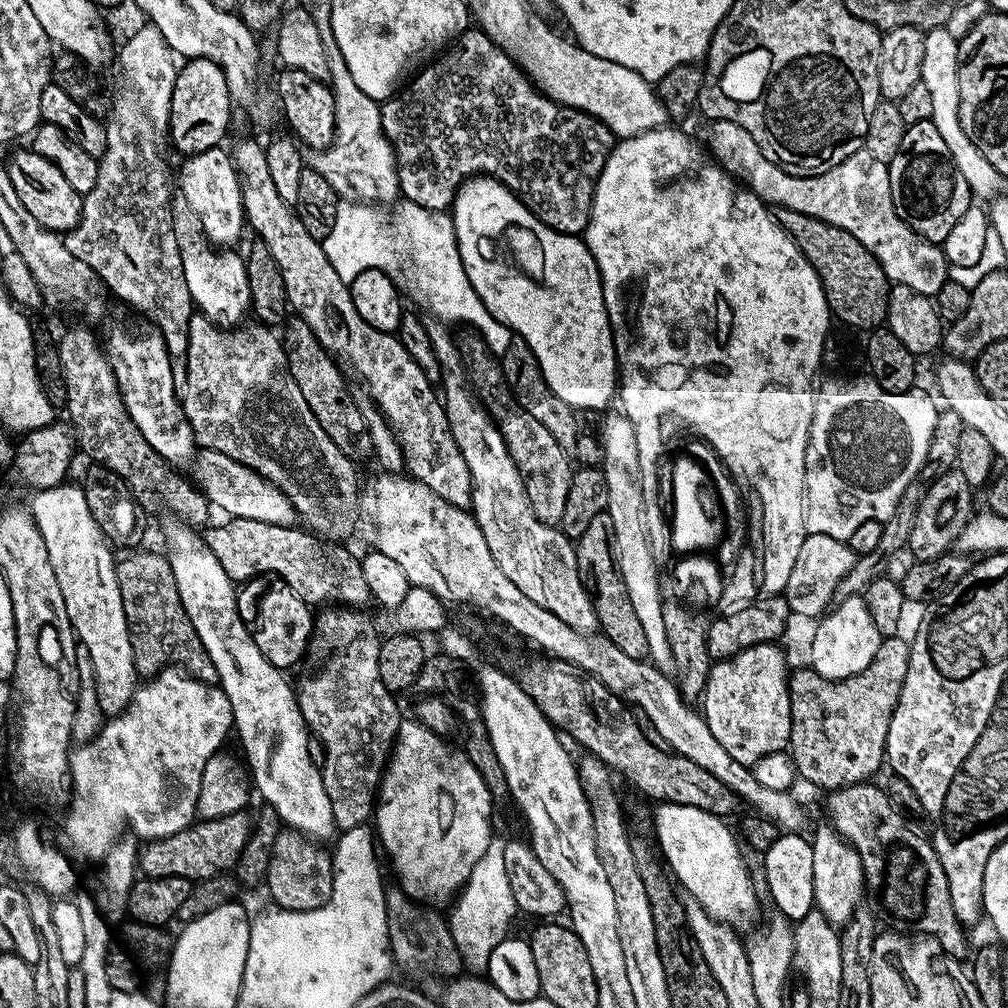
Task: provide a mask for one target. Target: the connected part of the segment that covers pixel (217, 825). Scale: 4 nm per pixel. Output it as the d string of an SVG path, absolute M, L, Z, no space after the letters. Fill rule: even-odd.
M247 811L226 814L221 820L200 820L183 828L178 834L150 840L138 852L138 868L144 876L166 878L177 876L190 881L209 880L225 869L235 869L240 855L252 833L253 817ZM228 867L228 868L224 868Z

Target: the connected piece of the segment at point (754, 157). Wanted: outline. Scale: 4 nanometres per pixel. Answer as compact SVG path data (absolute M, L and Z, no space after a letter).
M714 120L711 121L710 128L712 128L712 133L708 136L709 145L707 144L710 155L713 161L719 164L729 176L743 182L769 206L798 210L798 214L818 218L830 226L838 226L842 230L854 234L854 238L858 238L858 242L862 242L862 246L866 246L866 250L870 250L870 254L874 254L874 258L878 258L882 270L892 284L910 286L910 290L914 290L918 294L935 297L936 292L942 290L944 283L950 279L950 265L947 258L944 257L943 247L922 239L914 229L906 226L906 222L902 222L902 218L898 218L898 214L894 210L894 202L890 198L888 165L885 161L874 158L874 154L861 150L850 154L850 158L846 158L846 162L817 176L791 176L779 164L770 162L770 158L766 158L762 154L762 150L758 150L758 142L754 142L754 138L750 138L750 134L746 134L746 130L742 130L742 126L738 126L738 122Z

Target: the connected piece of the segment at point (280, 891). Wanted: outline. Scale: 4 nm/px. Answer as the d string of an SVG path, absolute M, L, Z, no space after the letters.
M281 827L274 838L266 877L266 889L272 895L271 903L275 907L305 912L328 901L332 893L332 857L320 848L323 847L317 841L305 836L297 828Z

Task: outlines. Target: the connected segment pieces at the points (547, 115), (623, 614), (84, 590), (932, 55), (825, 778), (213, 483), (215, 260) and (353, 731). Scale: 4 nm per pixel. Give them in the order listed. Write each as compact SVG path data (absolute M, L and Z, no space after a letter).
M476 26L461 32L431 63L421 67L411 77L410 83L412 85L408 89L405 87L403 90L397 91L391 98L383 101L380 110L382 130L396 155L396 173L400 179L400 196L407 203L417 204L431 212L443 212L451 209L461 184L466 183L474 176L491 176L492 179L505 184L538 219L546 226L553 228L555 232L583 233L588 226L589 218L592 217L592 199L596 193L596 183L604 169L604 162L610 158L614 147L613 134L602 121L588 116L585 112L579 112L577 108L564 108L561 104L554 103L524 75L516 61L504 49L499 48L486 33L480 31L479 27Z
M607 512L598 514L598 518L594 518L594 522L590 522L590 527L586 529L586 534L582 534L582 538L575 541L574 547L576 549L576 561L578 562L580 577L588 595L592 597L592 605L596 611L596 622L599 631L610 642L614 642L614 646L618 646L618 650L622 650L622 654L627 654L629 658L634 658L635 660L645 659L648 654L646 634L642 631L642 622L638 622L638 614L634 614L634 606L630 606L630 594L626 594L626 582L622 582L620 571L617 570L614 562L612 527L610 526L610 518Z
M65 482L53 488L39 489L33 495L36 497L33 498L32 504L30 503L30 511L34 522L38 526L38 530L42 534L42 542L46 542L46 554L50 554L50 566L54 566L54 575L58 578L58 587L62 589L62 602L66 602L66 614L70 618L77 641L84 644L86 650L90 650L90 662L94 666L94 674L96 675L96 693L98 694L101 713L113 717L120 715L127 708L138 687L138 673L136 663L134 662L134 650L130 646L130 630L126 626L126 610L122 610L122 590L118 590L118 578L116 577L117 561L115 559L112 560L112 552L108 549L109 541L106 539L106 533L100 527L100 523L96 521L96 515L90 510L90 506L86 502L86 494L83 487L79 483L72 483Z
M948 27L927 29L924 32L924 57L922 58L920 83L926 86L926 90L930 90L931 119L934 126L938 126L938 134L942 134L942 142L946 142L952 155L952 161L956 163L956 169L971 186L973 197L980 198L980 196L988 195L991 197L1003 189L1000 187L1006 184L1006 180L1005 177L998 174L998 170L994 170L994 166L990 166L990 162L986 162L986 158L978 150L978 146L974 146L974 142L970 142L970 138L966 138L960 125L958 118L959 49L960 42L954 38L954 34L950 34Z
M903 635L885 636L881 639L878 646L878 654L874 654L874 662L870 662L870 666L866 666L866 670L862 670L858 674L854 674L845 680L827 680L822 678L822 674L818 674L810 666L804 666L791 673L788 678L788 693L790 694L790 706L792 707L792 739L790 741L790 755L792 761L796 763L796 774L801 781L809 780L816 788L824 788L823 790L835 790L838 788L848 788L851 784L859 784L872 778L872 775L879 770L880 764L885 763L884 747L886 746L886 734L890 730L890 718L894 714L894 710L898 706L898 698L902 694L902 686L904 679L908 673L910 666L910 644L907 639L903 640Z
M205 448L195 457L195 464L194 480L199 491L203 492L213 509L221 508L226 514L225 517L254 518L254 522L270 522L289 526L297 523L296 511L286 498L286 494L282 494L282 490L278 490L278 486L274 486L269 480L262 478L254 469L246 467L242 462L213 448Z
M177 195L173 199L171 220L174 226L174 238L178 243L178 252L182 259L186 286L190 290L193 305L214 324L239 325L236 323L251 309L249 279L246 278L243 257L232 252L234 250L213 250L198 214L190 209L189 203L182 195Z
M351 607L327 608L315 617L314 632L326 647L340 649L321 672L298 684L298 699L309 733L324 744L324 785L334 822L337 829L343 830L369 823L402 715L396 705L397 697L382 686L382 674L378 674L380 640L367 636L368 620L360 613L363 611Z

